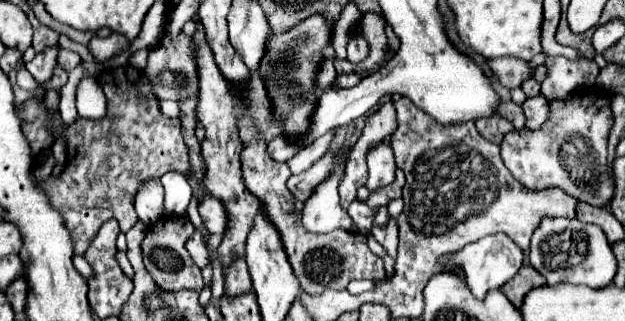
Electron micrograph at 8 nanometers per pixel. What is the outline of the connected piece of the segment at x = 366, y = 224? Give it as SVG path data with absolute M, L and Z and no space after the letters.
M354 199L354 201L350 203L350 207L348 207L348 215L352 217L354 225L356 225L358 231L362 231L362 233L368 233L368 231L372 229L372 217L374 217L374 213L376 213L376 209L370 209L368 205L360 203L358 199Z

